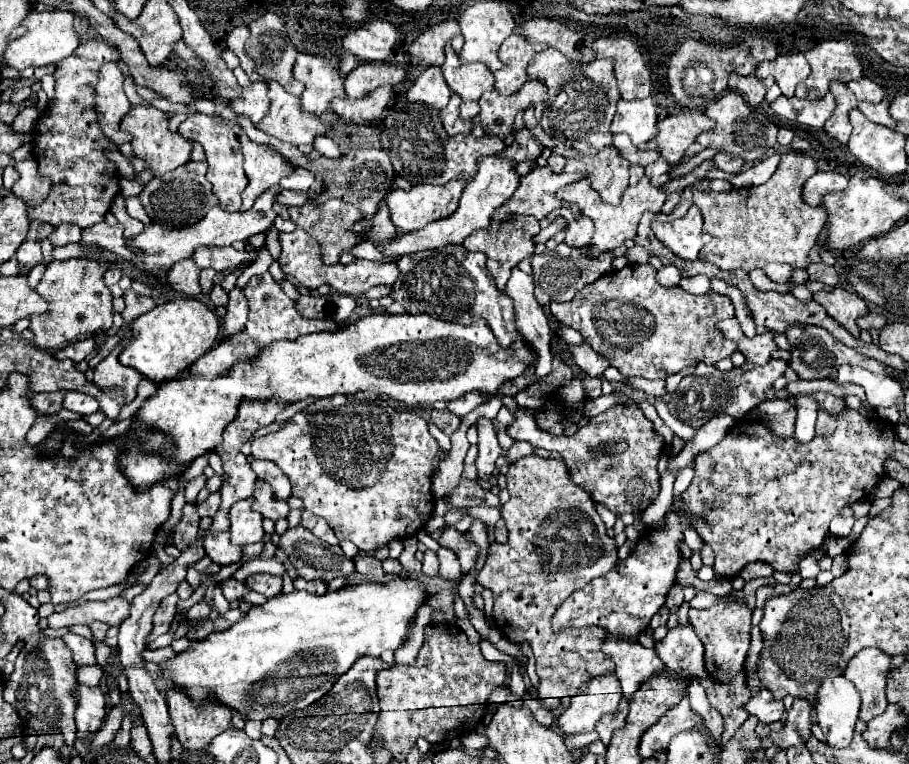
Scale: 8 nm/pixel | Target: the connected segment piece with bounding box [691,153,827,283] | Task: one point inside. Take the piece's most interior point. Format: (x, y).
(769, 227)

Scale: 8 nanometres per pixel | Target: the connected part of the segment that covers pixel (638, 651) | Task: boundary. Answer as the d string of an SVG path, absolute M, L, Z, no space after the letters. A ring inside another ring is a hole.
M613 635L603 643L603 653L615 663L615 675L625 699L631 699L647 677L665 669L653 649L645 649L637 641L621 641Z

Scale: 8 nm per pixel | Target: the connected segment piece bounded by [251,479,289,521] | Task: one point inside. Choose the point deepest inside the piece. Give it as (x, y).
(265, 502)

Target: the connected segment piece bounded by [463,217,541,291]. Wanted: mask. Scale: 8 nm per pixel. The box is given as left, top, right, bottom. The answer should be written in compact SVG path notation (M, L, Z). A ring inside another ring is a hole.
M511 217L509 221L505 221L499 231L495 235L491 235L487 229L481 229L481 231L475 231L471 233L465 241L463 241L463 247L469 249L469 251L483 251L487 255L487 269L489 273L493 275L495 279L495 285L499 291L505 289L505 283L511 275L511 269L525 257L531 257L533 251L535 251L535 243L533 243L533 237L541 231L539 227L539 221L535 221L535 217Z

